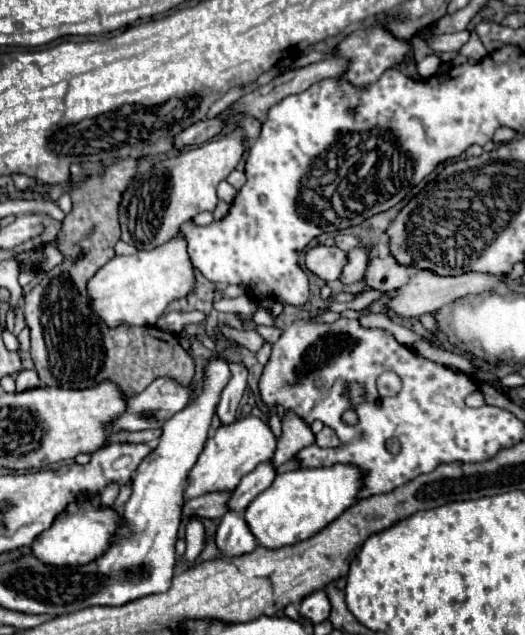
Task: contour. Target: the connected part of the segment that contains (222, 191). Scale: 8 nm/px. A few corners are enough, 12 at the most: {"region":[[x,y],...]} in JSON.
{"region":[[226,180],[217,186],[220,200],[231,203],[237,194]]}

